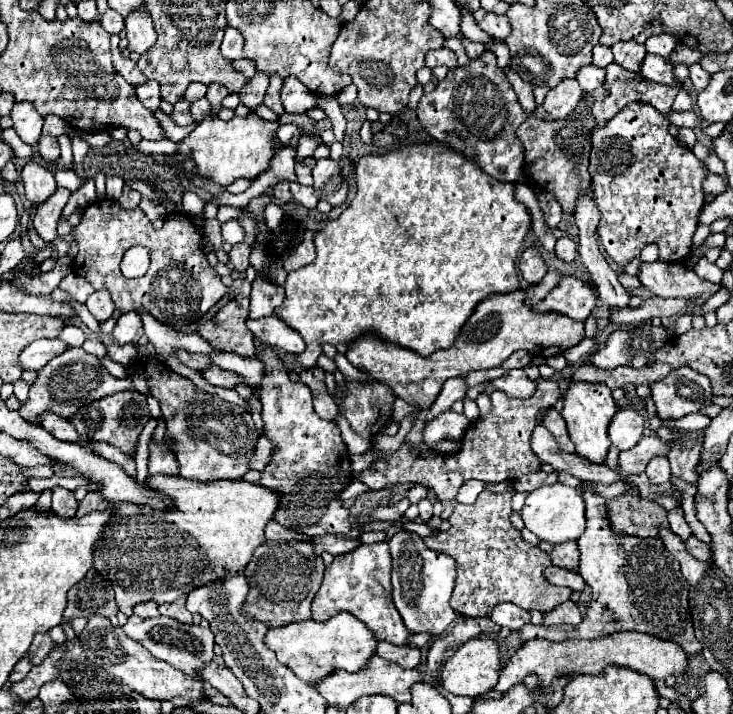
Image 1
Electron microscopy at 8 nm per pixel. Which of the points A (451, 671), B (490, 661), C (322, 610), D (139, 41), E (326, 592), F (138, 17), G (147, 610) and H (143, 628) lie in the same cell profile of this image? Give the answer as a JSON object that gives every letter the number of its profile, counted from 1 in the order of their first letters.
{"A":1,"B":1,"C":2,"D":3,"E":2,"F":3,"G":4,"H":5}

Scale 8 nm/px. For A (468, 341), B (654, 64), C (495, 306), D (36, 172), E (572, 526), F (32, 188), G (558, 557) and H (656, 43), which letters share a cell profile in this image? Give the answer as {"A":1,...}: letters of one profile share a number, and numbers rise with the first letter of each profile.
{"A":1,"B":2,"C":1,"D":3,"E":4,"F":3,"G":5,"H":6}

